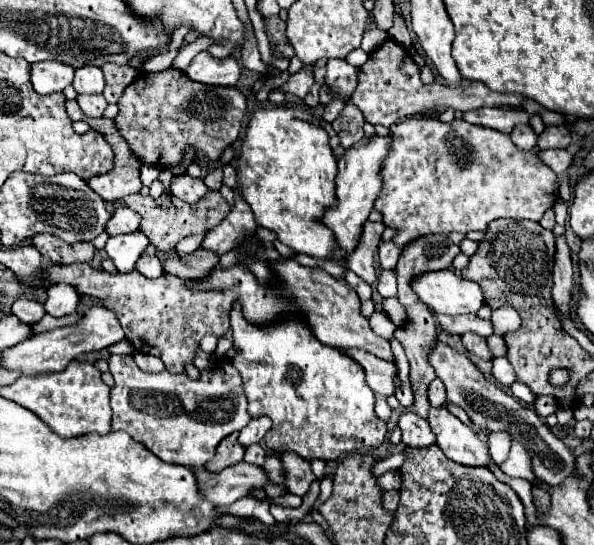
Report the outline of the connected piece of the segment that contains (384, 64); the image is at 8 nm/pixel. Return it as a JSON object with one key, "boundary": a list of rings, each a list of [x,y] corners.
{"boundary":[[[388,38],[382,46],[378,46],[368,62],[358,70],[358,86],[352,94],[352,102],[362,110],[366,122],[370,124],[382,124],[390,128],[392,124],[432,110],[432,108],[454,108],[458,112],[478,110],[484,106],[520,106],[524,102],[524,96],[520,94],[494,94],[484,82],[474,80],[462,80],[454,86],[442,86],[442,84],[424,84],[420,80],[420,70],[416,64],[410,64],[410,54],[404,46],[398,46],[392,38]]]}

